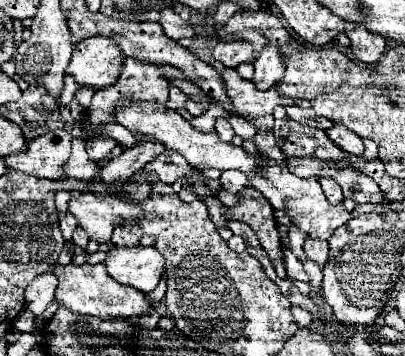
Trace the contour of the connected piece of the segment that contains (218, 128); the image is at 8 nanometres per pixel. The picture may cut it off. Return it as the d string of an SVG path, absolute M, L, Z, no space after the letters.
M217 117L215 121L215 133L221 137L221 141L231 141L235 131L231 129L231 123L227 117Z

